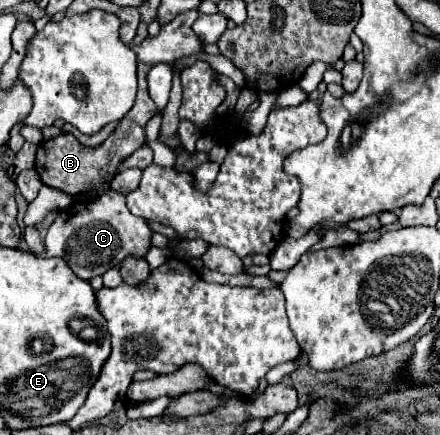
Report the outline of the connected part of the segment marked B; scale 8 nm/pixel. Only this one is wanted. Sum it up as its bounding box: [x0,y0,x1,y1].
[36,61,158,195]

